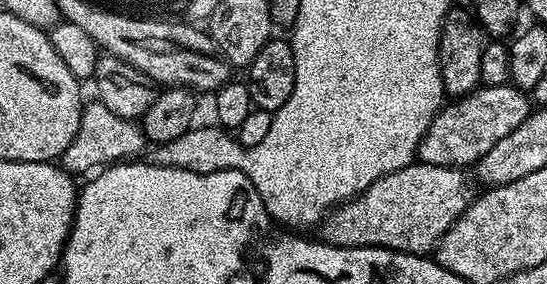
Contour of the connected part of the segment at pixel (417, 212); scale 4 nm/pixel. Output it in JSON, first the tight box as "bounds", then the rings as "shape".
{"bounds":[321,160,476,255],"shape":[[[415,160],[396,172],[388,172],[388,176],[373,182],[364,194],[343,202],[321,223],[321,241],[329,242],[332,246],[379,246],[405,254],[429,255],[437,247],[444,232],[452,228],[452,224],[476,197],[476,190],[470,187],[471,179],[468,174],[466,179],[466,174],[467,171],[462,168],[436,166],[421,160]]]}

